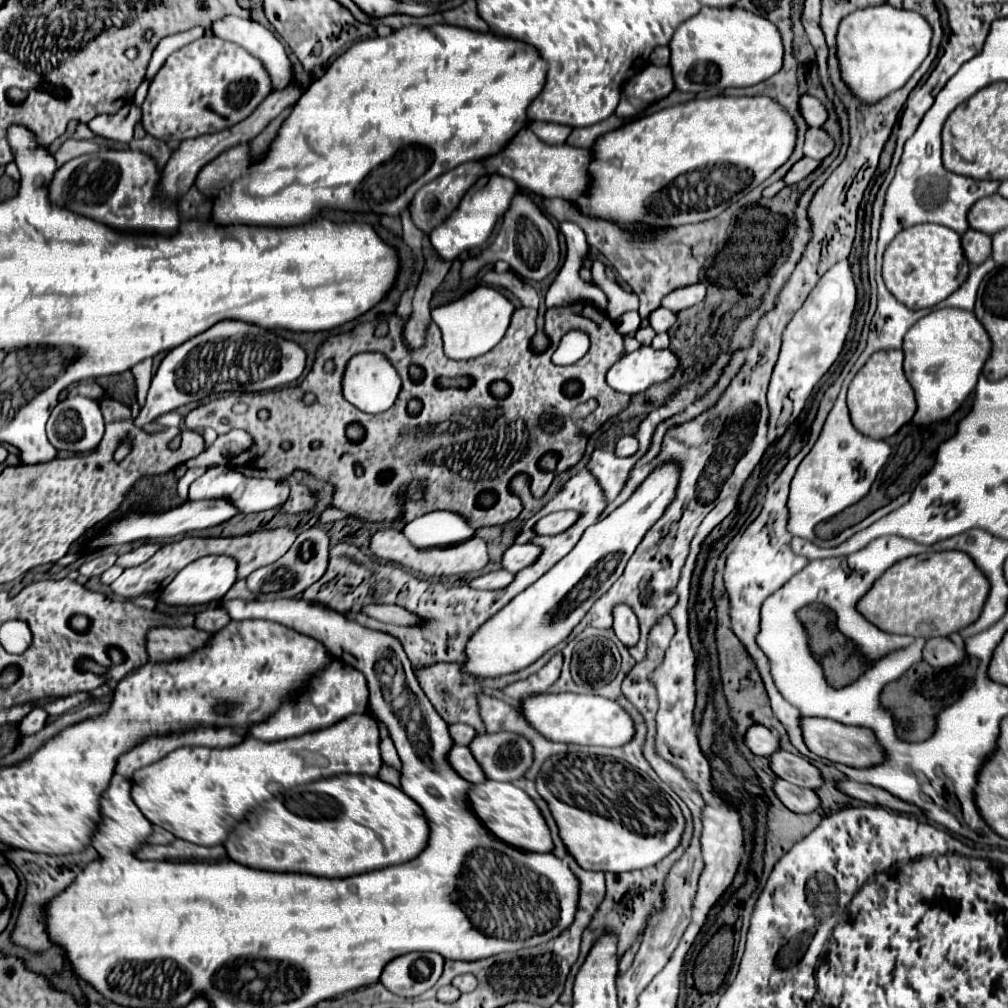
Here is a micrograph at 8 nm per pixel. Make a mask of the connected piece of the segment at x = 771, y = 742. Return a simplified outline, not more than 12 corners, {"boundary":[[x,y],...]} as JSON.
{"boundary":[[764,725],[750,727],[746,743],[756,755],[780,751],[780,737]]}

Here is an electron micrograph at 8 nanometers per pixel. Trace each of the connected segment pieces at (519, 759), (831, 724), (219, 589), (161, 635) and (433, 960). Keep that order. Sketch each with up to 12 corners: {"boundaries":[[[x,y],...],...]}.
{"boundaries":[[[510,731],[470,743],[494,781],[516,781],[534,763],[532,743]],[[802,719],[806,745],[834,763],[886,761],[876,733],[832,719]],[[208,555],[186,565],[160,593],[164,605],[220,601],[236,561]],[[154,627],[150,661],[190,655],[210,633],[196,627]],[[408,953],[380,981],[400,997],[418,997],[442,975],[438,953]]]}

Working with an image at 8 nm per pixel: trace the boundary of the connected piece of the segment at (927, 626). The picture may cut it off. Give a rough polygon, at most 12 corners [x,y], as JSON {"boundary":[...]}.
{"boundary":[[962,551],[892,565],[858,603],[922,639],[972,625],[988,577]]}

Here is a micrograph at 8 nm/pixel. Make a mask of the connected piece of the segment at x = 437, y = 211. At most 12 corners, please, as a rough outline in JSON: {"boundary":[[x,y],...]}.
{"boundary":[[480,161],[446,171],[420,187],[410,203],[424,233],[440,225],[474,181]]}

